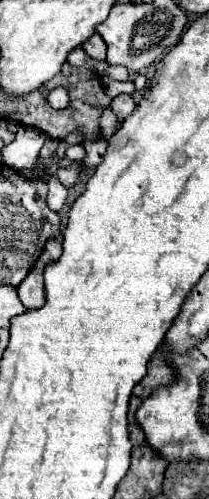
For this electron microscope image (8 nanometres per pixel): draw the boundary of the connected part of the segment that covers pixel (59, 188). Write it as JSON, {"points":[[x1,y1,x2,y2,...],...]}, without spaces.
{"points":[[49,175,47,185,49,185,47,205,49,205,53,211,61,211,63,205,65,205,65,199,67,199,67,189,61,185,61,181,57,179,57,175]]}

